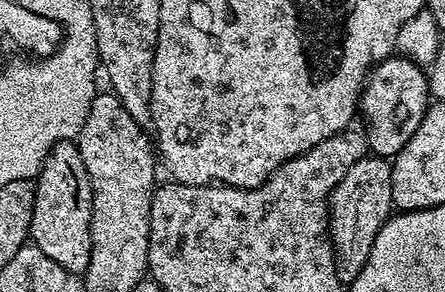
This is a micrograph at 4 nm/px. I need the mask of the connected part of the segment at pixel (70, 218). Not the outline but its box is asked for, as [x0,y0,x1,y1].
[30,140,93,273]

